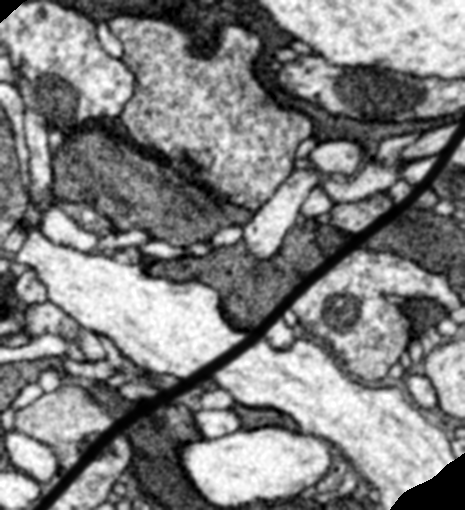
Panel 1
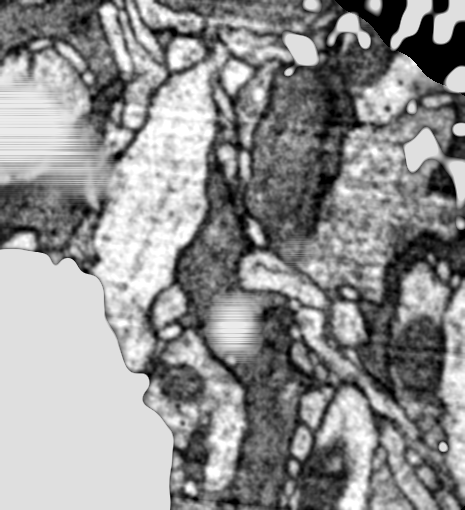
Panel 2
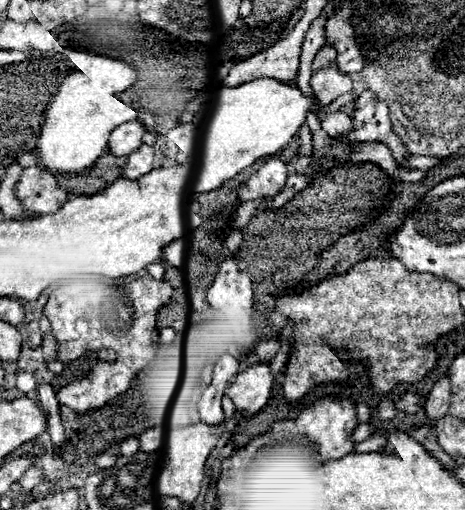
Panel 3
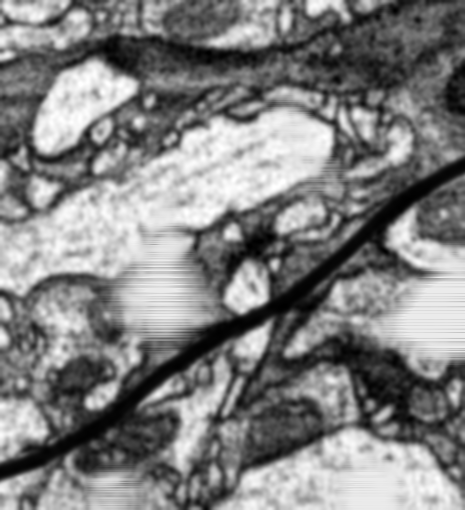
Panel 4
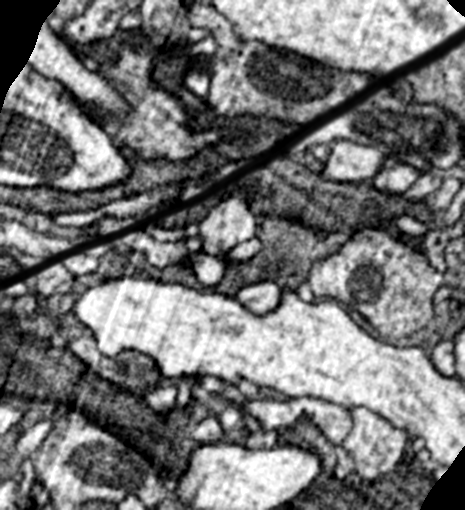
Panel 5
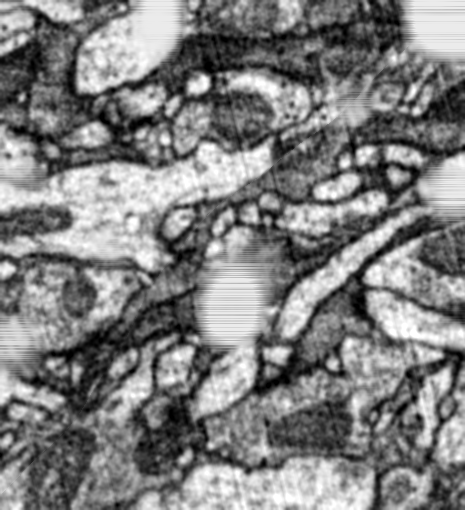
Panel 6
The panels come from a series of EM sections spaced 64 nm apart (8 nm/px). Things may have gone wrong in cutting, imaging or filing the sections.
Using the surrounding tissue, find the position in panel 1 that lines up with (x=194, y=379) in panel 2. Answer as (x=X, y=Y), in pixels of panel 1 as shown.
(x=340, y=300)

